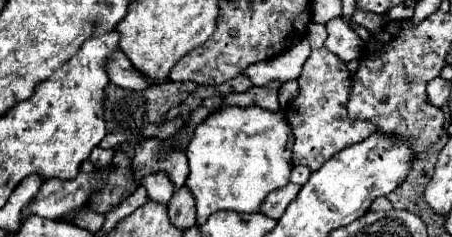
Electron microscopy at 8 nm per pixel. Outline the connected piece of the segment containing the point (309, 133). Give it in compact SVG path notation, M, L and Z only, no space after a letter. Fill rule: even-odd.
M309 22L305 38L311 44L311 54L303 66L301 76L297 78L299 96L287 106L285 116L295 134L293 164L303 164L311 170L319 170L331 156L335 156L343 148L369 138L377 130L377 126L369 120L349 118L347 100L353 86L353 74L347 70L347 62L325 48L325 26ZM293 108L299 110L293 114Z

